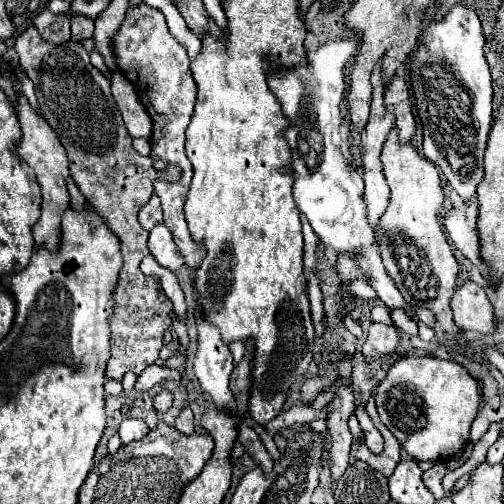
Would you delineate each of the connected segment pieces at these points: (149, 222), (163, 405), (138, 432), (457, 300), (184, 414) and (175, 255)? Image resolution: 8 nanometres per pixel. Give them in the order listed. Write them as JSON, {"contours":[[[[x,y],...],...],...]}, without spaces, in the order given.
{"contours":[[[[156,193],[152,195],[152,199],[140,209],[138,213],[138,221],[144,229],[152,229],[156,223],[162,221],[162,205],[160,205],[160,197],[156,197]]],[[[162,391],[160,395],[156,395],[156,399],[154,399],[154,409],[156,409],[158,413],[166,413],[170,407],[172,407],[172,393]]],[[[124,419],[120,423],[120,439],[122,439],[122,445],[128,445],[132,443],[134,439],[140,439],[140,437],[146,437],[148,435],[148,425],[142,421],[142,419]]],[[[466,281],[454,291],[450,307],[454,311],[454,323],[464,331],[486,335],[496,327],[492,303],[488,301],[486,291],[474,281]]],[[[188,407],[180,411],[180,415],[176,417],[176,425],[174,427],[184,435],[192,435],[194,433],[194,417],[192,417],[192,411]]],[[[164,223],[156,225],[156,227],[150,231],[148,249],[150,249],[152,257],[156,259],[156,263],[162,265],[164,269],[178,271],[178,269],[184,265],[184,259],[182,259],[180,251],[176,249],[176,245],[174,245],[174,241],[172,241],[172,233],[166,229]]]]}

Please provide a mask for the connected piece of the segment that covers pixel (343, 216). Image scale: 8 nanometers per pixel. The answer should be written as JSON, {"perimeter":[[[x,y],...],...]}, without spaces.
{"perimeter":[[[352,37],[328,41],[326,45],[318,47],[316,51],[308,53],[308,65],[298,69],[282,69],[282,73],[272,71],[268,77],[268,85],[272,93],[280,99],[284,115],[290,119],[290,127],[286,129],[286,139],[292,149],[292,171],[296,175],[294,181],[294,201],[304,213],[320,237],[320,241],[332,247],[336,253],[352,251],[358,253],[360,267],[370,275],[372,287],[378,291],[380,301],[392,309],[404,309],[406,315],[416,321],[420,327],[422,341],[436,341],[434,331],[424,325],[410,305],[404,301],[392,279],[388,277],[380,251],[374,243],[372,229],[366,221],[366,205],[362,199],[364,181],[362,175],[350,169],[348,157],[342,153],[342,137],[340,137],[340,103],[346,95],[346,81],[344,81],[344,67],[354,57],[358,49],[358,41]]]}

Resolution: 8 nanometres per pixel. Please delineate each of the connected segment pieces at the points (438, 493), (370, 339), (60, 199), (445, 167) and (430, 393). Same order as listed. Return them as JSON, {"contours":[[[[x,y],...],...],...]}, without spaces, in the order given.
{"contours":[[[[436,463],[432,469],[428,469],[424,473],[424,483],[434,493],[436,499],[444,497],[444,489],[442,489],[442,477],[444,475],[446,475],[446,465],[444,463]]],[[[384,323],[370,325],[362,351],[368,361],[374,361],[374,359],[382,359],[382,357],[394,353],[396,345],[398,345],[398,333],[396,333],[394,325],[384,325]]],[[[20,95],[20,101],[16,101],[16,113],[18,113],[20,127],[22,127],[22,137],[16,145],[18,153],[36,171],[38,183],[42,187],[42,217],[34,225],[34,241],[36,241],[36,245],[44,245],[50,251],[52,249],[56,251],[60,245],[60,217],[70,205],[70,197],[68,197],[68,189],[66,189],[66,177],[70,175],[66,151],[64,151],[62,143],[58,141],[56,133],[52,131],[52,127],[44,121],[42,115],[38,115],[30,107],[30,103],[24,95]]],[[[454,5],[440,21],[428,23],[418,43],[420,45],[410,61],[408,79],[414,89],[416,109],[424,131],[422,155],[430,163],[440,167],[446,181],[464,201],[470,201],[472,197],[476,197],[476,185],[482,181],[482,157],[488,133],[492,129],[492,79],[488,61],[484,57],[484,33],[480,19],[474,9]]],[[[404,357],[388,369],[388,375],[376,387],[380,421],[416,461],[442,461],[462,449],[478,407],[476,379],[462,365],[436,357]]]]}

